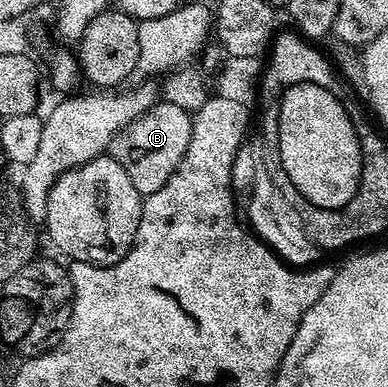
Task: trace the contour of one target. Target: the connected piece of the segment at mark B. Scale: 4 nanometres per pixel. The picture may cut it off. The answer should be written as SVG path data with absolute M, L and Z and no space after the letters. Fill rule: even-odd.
M157 101L141 118L136 118L126 128L122 128L108 145L107 153L122 168L126 168L126 176L130 176L134 188L138 188L141 196L158 192L170 176L182 164L182 156L186 156L186 148L190 146L193 115L189 111L178 108L173 102Z

